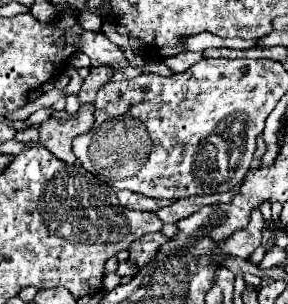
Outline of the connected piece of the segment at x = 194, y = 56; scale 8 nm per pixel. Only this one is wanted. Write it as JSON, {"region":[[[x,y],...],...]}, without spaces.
{"region":[[[186,51],[186,53],[180,53],[176,57],[168,57],[164,59],[164,65],[172,71],[172,73],[182,73],[186,71],[188,67],[192,67],[194,63],[198,63],[202,59],[202,51]]]}

